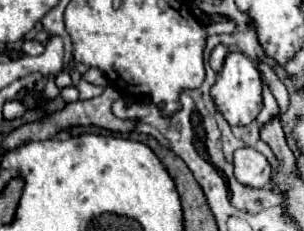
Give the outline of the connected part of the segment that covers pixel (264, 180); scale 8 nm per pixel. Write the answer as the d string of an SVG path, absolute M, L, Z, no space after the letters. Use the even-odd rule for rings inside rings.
M253 148L235 150L235 178L249 188L265 188L271 182L271 164Z

